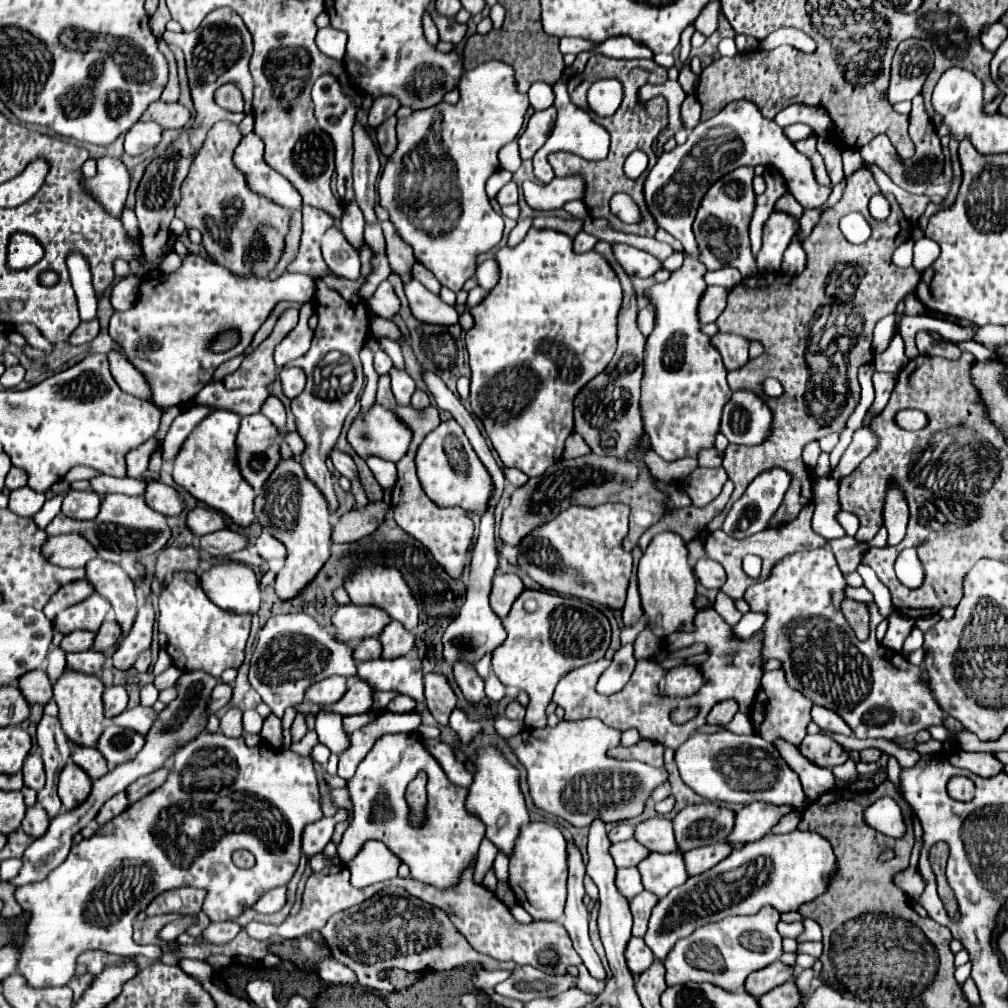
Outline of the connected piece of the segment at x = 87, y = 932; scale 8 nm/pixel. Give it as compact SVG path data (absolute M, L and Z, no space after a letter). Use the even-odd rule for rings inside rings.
M201 733L199 737L195 737L195 741L191 741L191 745L183 745L183 749L177 749L173 753L173 759L175 759L175 765L171 767L171 773L169 773L167 781L163 783L163 787L155 789L155 793L149 793L147 797L139 799L135 805L127 807L119 817L115 817L107 825L99 827L91 839L83 839L81 843L73 845L67 861L63 865L59 865L55 871L51 871L47 879L39 881L39 883L25 885L25 887L19 887L15 891L17 903L23 909L31 911L31 921L27 925L27 941L23 945L21 959L19 959L19 973L23 975L31 987L63 987L63 985L67 985L71 981L71 977L75 975L75 961L77 961L77 957L83 951L89 951L89 949L101 949L101 951L115 953L115 955L133 955L135 953L133 919L137 917L139 911L143 911L155 899L155 895L163 893L165 889L175 889L175 887L203 887L207 891L207 897L205 897L205 903L203 903L203 911L207 913L207 917L211 921L227 921L227 923L209 923L209 927L203 931L203 937L207 941L211 941L211 943L223 945L223 943L229 943L239 933L239 929L241 929L231 919L239 917L245 909L249 909L263 893L267 893L269 889L273 889L277 885L289 883L289 879L293 877L293 873L295 873L295 869L299 865L299 857L301 857L301 833L303 833L305 825L309 825L313 821L319 821L323 817L321 805L319 805L319 783L317 783L317 775L315 775L315 769L313 769L313 761L309 757L301 757L301 755L297 755L293 751L277 751L277 749L265 745L265 743L259 743L255 747L247 747L243 737L225 737L223 733ZM199 753L201 753L199 761L193 759ZM183 779L187 783L185 787L181 785ZM225 801L227 801L227 807L233 809L231 813L225 813ZM237 849L251 851L255 855L255 859L257 859L255 867L251 867L251 869L239 869L231 861L231 855Z

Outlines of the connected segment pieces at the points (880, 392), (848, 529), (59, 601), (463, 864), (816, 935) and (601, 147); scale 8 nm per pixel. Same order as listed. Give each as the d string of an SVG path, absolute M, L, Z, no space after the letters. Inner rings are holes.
M875 373L873 381L875 381L875 401L871 405L871 413L881 413L883 407L887 405L887 399L895 387L895 379L897 375L893 373Z
M840 511L837 515L837 520L842 524L846 534L854 537L859 528L859 519L852 513Z
M79 579L75 583L69 583L69 585L63 585L53 597L51 601L45 605L43 613L53 619L59 611L71 607L71 605L77 605L79 601L85 601L91 593L95 593L95 587L87 581L87 579Z
M417 733L383 735L375 741L367 757L357 765L357 773L349 779L349 793L355 815L337 847L343 863L351 861L363 841L383 841L403 863L409 865L411 877L439 889L455 887L465 869L475 867L479 843L485 837L485 825L465 811L467 789L453 785L443 773L437 759L427 751ZM419 771L427 773L427 821L423 827L411 827L405 811L405 789Z
M805 919L803 925L805 925L805 931L797 941L821 941L821 927L819 927L817 921Z
M563 79L555 83L553 91L555 91L555 109L557 109L559 117L557 117L557 123L555 123L555 127L553 127L553 131L551 131L547 143L545 143L545 145L535 153L535 157L533 157L535 177L537 177L541 183L551 183L553 177L555 177L555 175L553 175L553 169L551 169L549 163L547 163L547 155L549 155L549 153L553 153L553 151L567 151L589 161L598 161L607 157L610 146L610 136L607 129L603 129L601 125L597 125L597 123L589 117L587 111L583 111L583 109L579 109L579 107L575 107L575 105L571 103Z

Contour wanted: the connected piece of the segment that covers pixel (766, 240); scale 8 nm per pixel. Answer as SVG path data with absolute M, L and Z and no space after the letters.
M771 213L763 227L763 247L757 255L759 271L779 271L783 253L795 235L799 223L785 213Z

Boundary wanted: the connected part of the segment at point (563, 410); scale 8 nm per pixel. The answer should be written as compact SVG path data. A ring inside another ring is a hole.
M529 229L527 237L517 245L517 247L503 247L495 253L495 261L499 263L499 283L491 289L491 293L475 307L471 307L471 315L473 315L473 329L467 331L467 351L469 351L469 359L471 359L471 407L473 413L483 421L485 431L499 455L499 459L503 461L505 467L515 467L519 471L523 471L527 477L539 477L539 473L547 467L551 467L555 461L561 459L563 449L565 449L565 439L573 433L573 399L575 395L593 379L597 377L611 361L611 357L615 355L615 347L617 347L617 315L621 309L621 301L623 301L623 291L621 291L621 283L615 275L615 271L611 269L611 265L607 263L607 259L597 253L597 251L587 251L587 253L573 253L573 243L571 237L559 231L551 231L551 229ZM597 347L597 355L591 355L591 349Z

